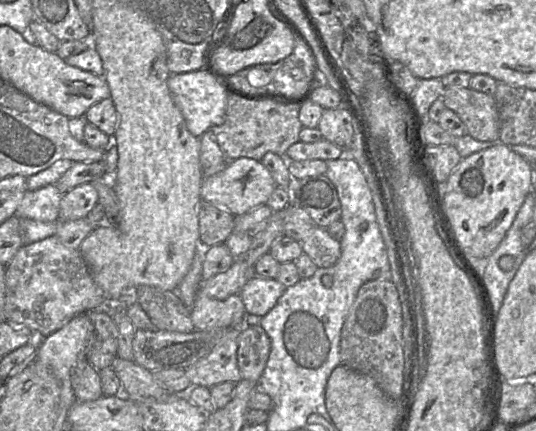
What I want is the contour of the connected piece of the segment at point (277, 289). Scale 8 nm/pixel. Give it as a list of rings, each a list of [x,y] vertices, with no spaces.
[[[253,276],[243,286],[239,296],[246,315],[251,319],[260,319],[276,305],[285,290],[286,287],[276,279]]]

